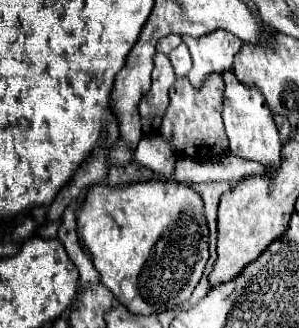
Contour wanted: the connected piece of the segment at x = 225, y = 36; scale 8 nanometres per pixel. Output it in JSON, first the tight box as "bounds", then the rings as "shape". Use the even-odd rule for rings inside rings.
{"bounds":[183,30,243,88],"shape":[[[215,30],[213,34],[201,38],[187,36],[183,42],[193,58],[193,70],[187,76],[193,88],[201,88],[211,74],[223,76],[225,70],[233,70],[233,58],[243,46],[237,36],[225,30]]]}

